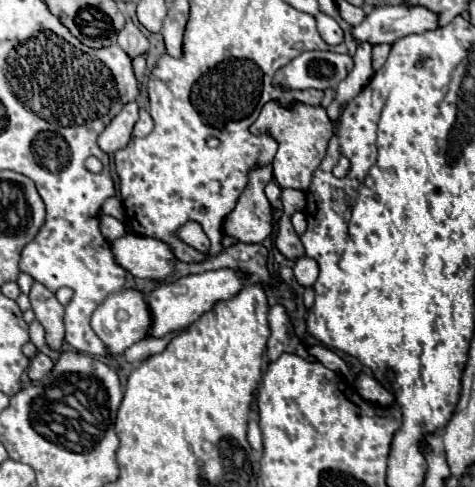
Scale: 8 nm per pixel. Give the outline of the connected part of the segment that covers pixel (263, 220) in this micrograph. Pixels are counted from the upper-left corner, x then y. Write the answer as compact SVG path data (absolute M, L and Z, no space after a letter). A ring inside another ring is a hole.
M271 165L267 167L259 167L259 169L253 169L249 173L249 183L247 187L243 189L241 197L237 199L237 205L235 209L227 215L225 219L225 233L231 235L243 243L261 243L269 233L272 233L272 207L265 197L265 185L271 181Z

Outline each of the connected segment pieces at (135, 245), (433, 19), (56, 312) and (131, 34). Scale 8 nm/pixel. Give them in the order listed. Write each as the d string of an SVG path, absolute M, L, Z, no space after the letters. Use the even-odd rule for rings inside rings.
M123 235L113 241L113 255L117 263L141 279L165 279L173 273L173 249L155 237Z
M421 5L375 7L365 21L353 29L353 35L357 41L367 41L371 45L391 45L405 35L437 29L437 21L437 13Z
M33 283L29 299L37 321L45 327L47 345L59 349L63 343L63 305L41 283Z
M127 19L125 29L119 33L119 47L121 47L131 59L135 59L135 57L147 53L149 41L147 41L147 37L139 31L139 27L137 27L131 19Z

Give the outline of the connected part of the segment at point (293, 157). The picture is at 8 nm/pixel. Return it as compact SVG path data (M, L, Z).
M269 101L263 105L257 121L249 127L253 135L267 133L277 141L277 153L271 161L273 165L273 179L279 183L279 187L291 187L299 191L307 191L311 185L313 171L319 167L327 153L329 139L333 137L335 123L327 117L325 107L317 105L305 105L305 103L293 103L293 105L281 105L279 101Z

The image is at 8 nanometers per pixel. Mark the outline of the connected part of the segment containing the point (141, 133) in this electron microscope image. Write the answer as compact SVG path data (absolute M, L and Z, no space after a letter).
M141 109L141 115L139 115L139 121L135 123L133 135L135 135L135 137L145 137L145 135L149 135L151 131L153 131L153 119L151 119L151 115L149 115L145 109Z

